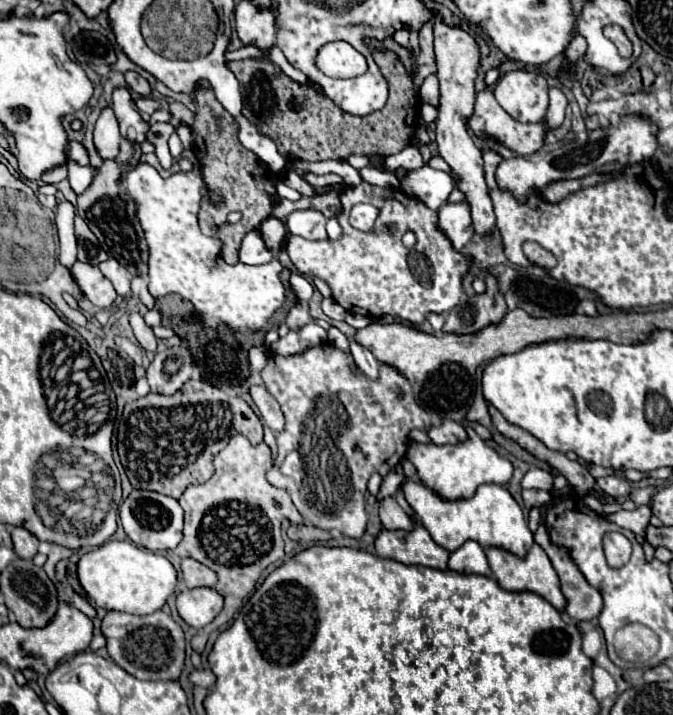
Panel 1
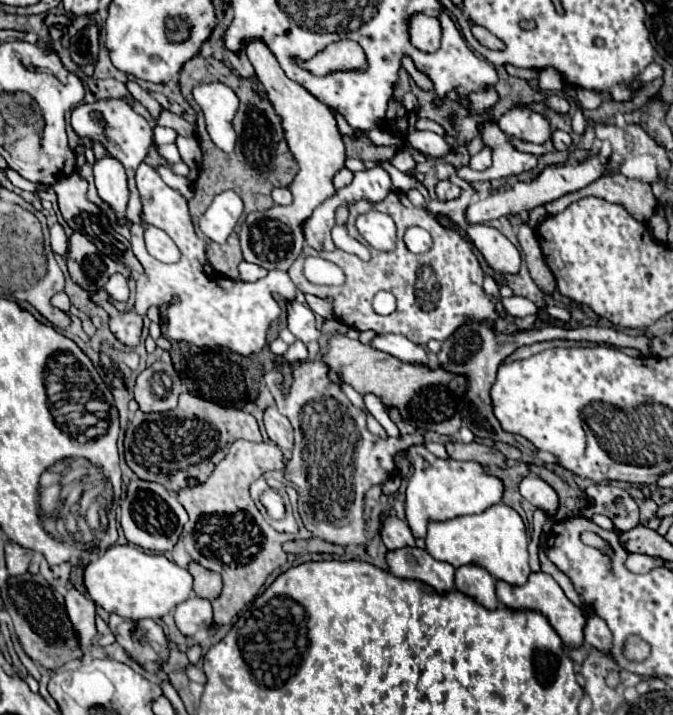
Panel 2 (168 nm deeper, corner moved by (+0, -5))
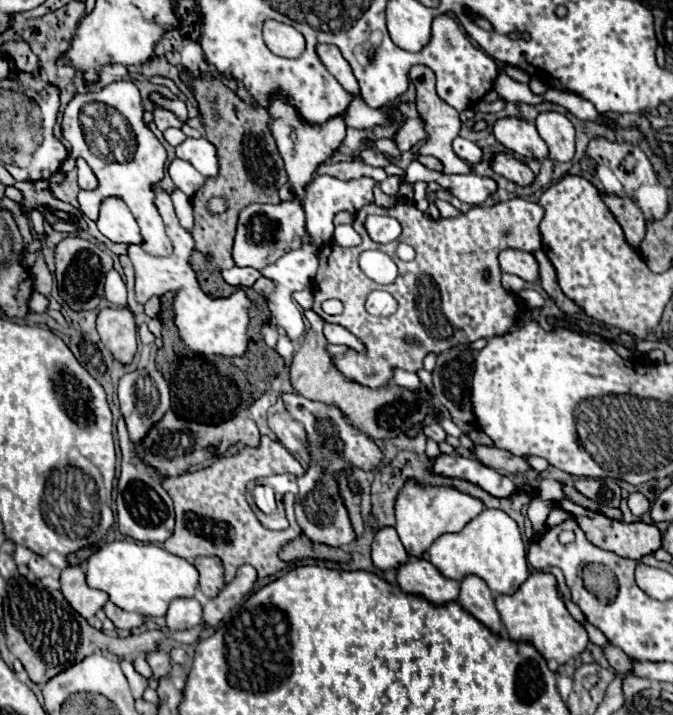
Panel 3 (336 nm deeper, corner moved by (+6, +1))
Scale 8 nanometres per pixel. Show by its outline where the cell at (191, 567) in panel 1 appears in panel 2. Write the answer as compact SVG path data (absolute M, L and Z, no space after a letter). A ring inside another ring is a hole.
M190 563L188 571L194 577L194 591L196 591L198 597L214 601L220 595L222 577L218 573L212 573L212 571L204 569L200 563Z

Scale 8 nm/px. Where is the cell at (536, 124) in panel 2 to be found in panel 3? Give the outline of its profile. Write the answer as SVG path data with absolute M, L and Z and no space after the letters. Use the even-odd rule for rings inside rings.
M502 117L494 123L494 137L498 143L502 143L506 149L520 157L534 157L534 159L546 159L548 147L544 139L538 135L538 129L534 123L528 123L520 117Z

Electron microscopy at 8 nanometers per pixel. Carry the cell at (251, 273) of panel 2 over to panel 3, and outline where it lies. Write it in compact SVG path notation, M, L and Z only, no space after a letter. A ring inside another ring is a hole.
M234 265L232 269L224 269L222 277L226 279L226 283L230 283L234 287L252 287L254 281L260 277L260 271L252 269L252 267Z

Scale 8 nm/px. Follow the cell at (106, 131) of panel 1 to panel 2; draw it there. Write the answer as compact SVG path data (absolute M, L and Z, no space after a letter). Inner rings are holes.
M94 143L94 157L94 179L98 195L116 213L116 225L128 225L130 221L126 219L126 205L130 199L130 191L126 183L126 171L116 159L106 159L98 143Z

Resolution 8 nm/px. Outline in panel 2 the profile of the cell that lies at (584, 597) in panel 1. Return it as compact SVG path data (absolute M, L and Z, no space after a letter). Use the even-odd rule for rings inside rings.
M586 607L586 611L588 611L586 643L590 643L600 653L612 657L612 633L610 633L610 629L606 627L606 623L602 619L598 619L598 615L594 615L594 611L590 607Z

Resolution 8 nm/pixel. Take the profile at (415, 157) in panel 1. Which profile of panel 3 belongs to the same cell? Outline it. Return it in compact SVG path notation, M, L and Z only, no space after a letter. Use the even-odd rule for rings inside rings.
M318 175L306 189L306 199L304 199L304 211L306 211L306 229L308 229L308 237L310 243L314 247L322 247L328 245L332 239L332 231L334 231L334 215L338 211L350 211L356 213L360 207L368 205L374 201L372 195L374 189L374 179L370 177L360 177L360 179L352 179L352 181L340 181L336 177L328 177L328 175Z

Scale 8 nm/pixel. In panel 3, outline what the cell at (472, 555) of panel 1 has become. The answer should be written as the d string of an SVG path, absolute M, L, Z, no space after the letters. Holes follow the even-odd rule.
M466 575L460 581L460 597L458 603L468 609L478 621L482 621L486 627L490 627L494 633L502 633L502 621L500 615L494 607L494 595L488 589L488 585L476 577L476 575Z

